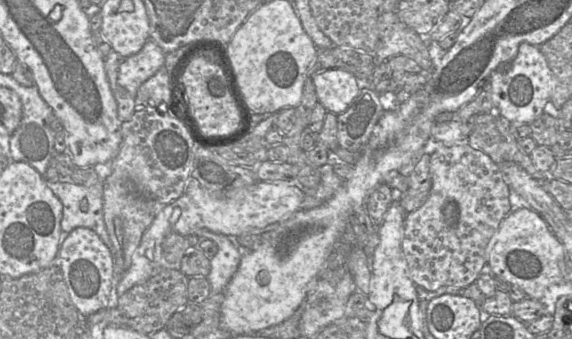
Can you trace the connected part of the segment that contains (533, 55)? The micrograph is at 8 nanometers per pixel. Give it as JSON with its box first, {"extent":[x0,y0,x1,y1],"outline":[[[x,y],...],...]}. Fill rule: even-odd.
{"extent":[490,42,553,125],"outline":[[[523,42],[516,57],[505,70],[493,71],[490,75],[492,101],[501,117],[511,123],[530,125],[546,112],[553,92],[551,70],[540,47]]]}

